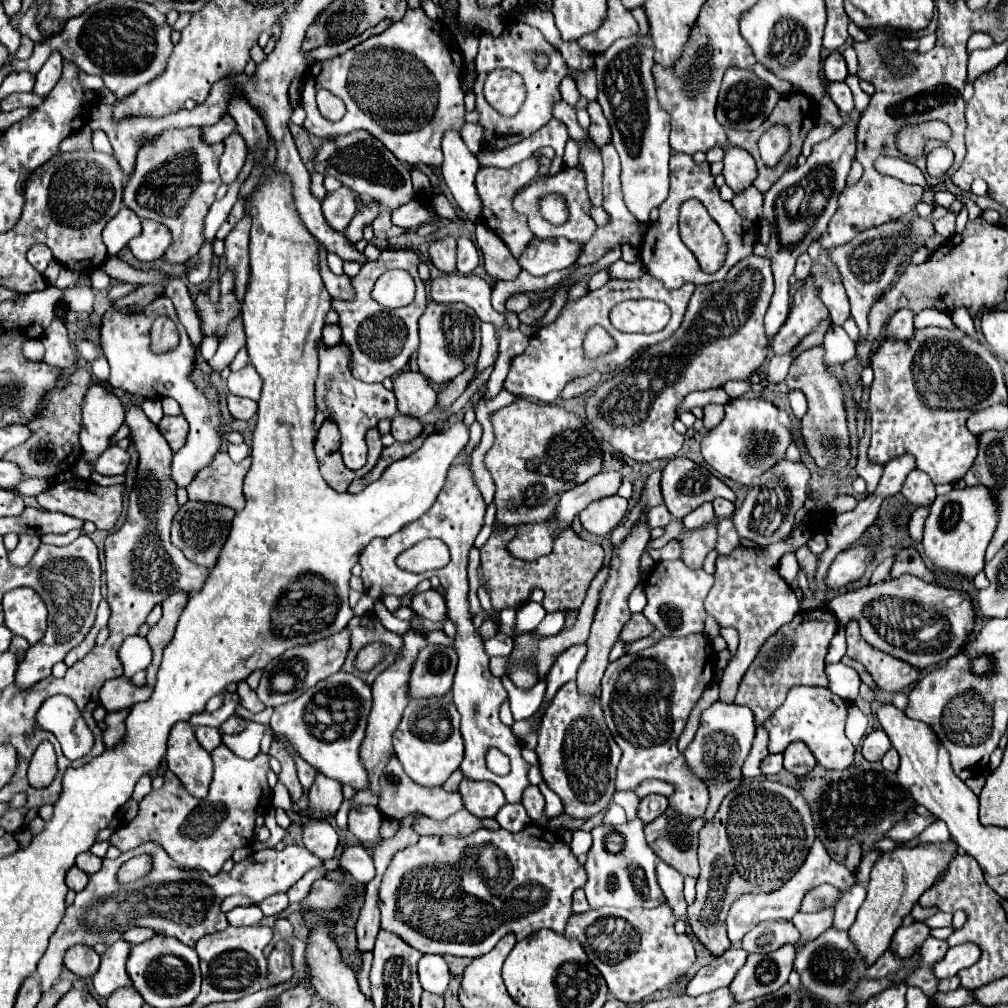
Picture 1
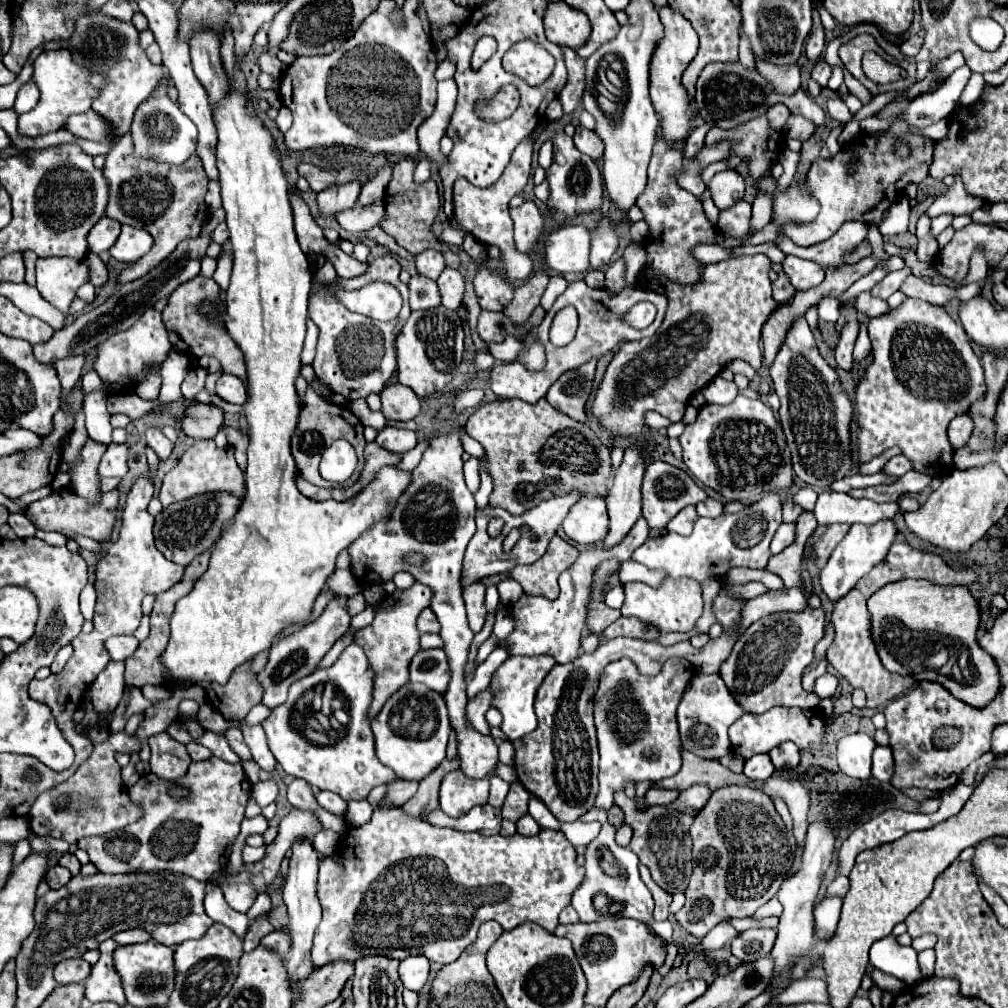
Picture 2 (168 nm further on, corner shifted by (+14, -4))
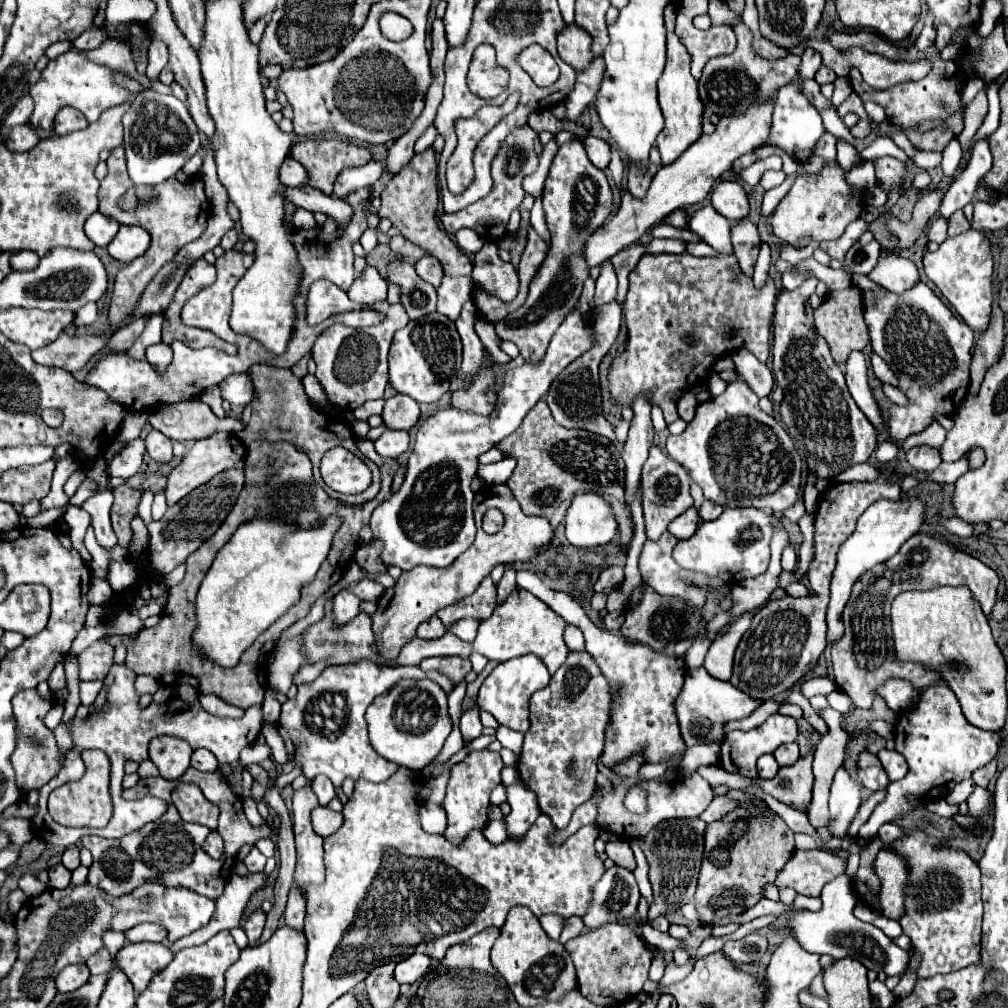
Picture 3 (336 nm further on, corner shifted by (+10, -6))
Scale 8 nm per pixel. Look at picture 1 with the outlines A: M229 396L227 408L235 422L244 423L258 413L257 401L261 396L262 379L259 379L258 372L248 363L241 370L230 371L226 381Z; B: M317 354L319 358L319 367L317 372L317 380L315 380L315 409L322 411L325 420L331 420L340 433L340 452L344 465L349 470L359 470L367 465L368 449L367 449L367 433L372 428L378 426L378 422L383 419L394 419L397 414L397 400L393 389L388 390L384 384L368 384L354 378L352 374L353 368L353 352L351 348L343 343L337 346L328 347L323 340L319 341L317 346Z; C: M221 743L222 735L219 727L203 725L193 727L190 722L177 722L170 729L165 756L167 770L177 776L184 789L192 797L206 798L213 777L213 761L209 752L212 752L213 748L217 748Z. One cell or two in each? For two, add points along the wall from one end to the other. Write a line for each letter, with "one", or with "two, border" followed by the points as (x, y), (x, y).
A: two, border (229, 394), (249, 397), (256, 401)
B: one
C: two, border (194, 727), (193, 732), (197, 741), (208, 752)

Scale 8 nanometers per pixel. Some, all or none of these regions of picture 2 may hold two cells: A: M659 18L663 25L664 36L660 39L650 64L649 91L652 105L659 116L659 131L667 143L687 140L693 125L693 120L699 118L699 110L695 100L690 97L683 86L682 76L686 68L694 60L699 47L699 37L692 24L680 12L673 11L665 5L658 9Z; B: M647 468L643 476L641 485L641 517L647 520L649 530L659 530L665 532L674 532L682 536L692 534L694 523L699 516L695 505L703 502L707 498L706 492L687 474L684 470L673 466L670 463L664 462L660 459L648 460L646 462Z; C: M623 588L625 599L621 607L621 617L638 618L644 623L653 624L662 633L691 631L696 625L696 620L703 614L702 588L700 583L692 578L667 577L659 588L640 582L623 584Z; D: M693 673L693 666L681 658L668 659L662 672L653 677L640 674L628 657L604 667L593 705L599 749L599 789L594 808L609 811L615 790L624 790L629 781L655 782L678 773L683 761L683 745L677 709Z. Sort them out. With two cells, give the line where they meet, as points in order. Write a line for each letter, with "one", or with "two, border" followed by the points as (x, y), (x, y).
A: one
B: two, border (694, 505), (686, 505), (680, 509), (666, 523), (665, 530)
C: one
D: one

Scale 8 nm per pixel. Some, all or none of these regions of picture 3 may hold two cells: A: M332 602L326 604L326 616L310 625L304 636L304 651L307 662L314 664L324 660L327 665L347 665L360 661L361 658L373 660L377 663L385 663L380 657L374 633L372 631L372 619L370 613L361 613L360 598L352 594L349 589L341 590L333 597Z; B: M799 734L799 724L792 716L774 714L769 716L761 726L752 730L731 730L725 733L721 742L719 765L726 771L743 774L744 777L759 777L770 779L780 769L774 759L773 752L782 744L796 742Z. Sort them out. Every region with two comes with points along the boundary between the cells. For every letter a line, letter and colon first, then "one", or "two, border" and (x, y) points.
A: two, border (333, 606), (330, 618), (335, 626), (345, 624), (360, 613)
B: two, border (772, 754), (764, 753), (756, 761), (757, 776)

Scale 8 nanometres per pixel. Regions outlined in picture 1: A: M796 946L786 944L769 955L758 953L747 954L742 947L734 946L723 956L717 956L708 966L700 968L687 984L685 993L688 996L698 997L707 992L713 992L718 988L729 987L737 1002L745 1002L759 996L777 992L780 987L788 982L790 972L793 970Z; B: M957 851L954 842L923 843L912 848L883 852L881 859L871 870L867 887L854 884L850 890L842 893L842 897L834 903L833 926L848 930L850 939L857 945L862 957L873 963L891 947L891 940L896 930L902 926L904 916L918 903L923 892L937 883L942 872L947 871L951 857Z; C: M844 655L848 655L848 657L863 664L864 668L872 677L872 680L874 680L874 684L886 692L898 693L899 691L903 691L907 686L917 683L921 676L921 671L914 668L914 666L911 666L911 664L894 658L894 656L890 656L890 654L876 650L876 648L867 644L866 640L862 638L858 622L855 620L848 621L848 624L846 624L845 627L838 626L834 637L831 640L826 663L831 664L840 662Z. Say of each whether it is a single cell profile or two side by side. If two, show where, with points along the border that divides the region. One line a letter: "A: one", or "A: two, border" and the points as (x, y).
A: two, border (748, 955), (729, 983), (729, 986)
B: two, border (867, 887), (865, 898), (859, 906), (855, 920), (848, 930)
C: two, border (845, 627), (846, 641), (846, 654)

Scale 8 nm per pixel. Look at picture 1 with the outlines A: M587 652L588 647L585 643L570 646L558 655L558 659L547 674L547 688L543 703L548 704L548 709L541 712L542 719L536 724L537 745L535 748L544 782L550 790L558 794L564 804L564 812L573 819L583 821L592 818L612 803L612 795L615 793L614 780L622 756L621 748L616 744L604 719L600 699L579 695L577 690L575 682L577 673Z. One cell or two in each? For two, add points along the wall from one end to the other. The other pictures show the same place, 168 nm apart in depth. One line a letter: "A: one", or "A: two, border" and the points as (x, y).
A: two, border (574, 681), (566, 682), (553, 695), (548, 704)

